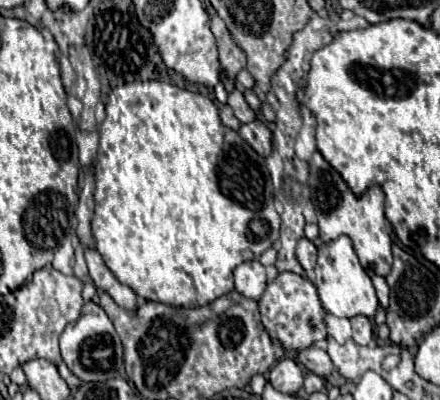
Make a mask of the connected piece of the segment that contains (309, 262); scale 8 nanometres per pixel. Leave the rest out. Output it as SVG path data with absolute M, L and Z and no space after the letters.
M301 238L299 244L297 244L297 260L301 262L301 266L311 272L315 268L315 262L317 262L317 248L311 240L307 238Z

